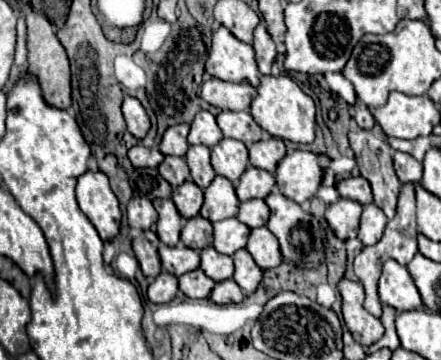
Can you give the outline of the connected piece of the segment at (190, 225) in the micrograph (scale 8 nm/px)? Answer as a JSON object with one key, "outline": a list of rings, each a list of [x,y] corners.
{"outline":[[[194,216],[190,220],[186,220],[182,232],[180,232],[180,240],[184,246],[194,248],[194,250],[202,250],[206,246],[212,244],[212,224],[206,218]]]}

